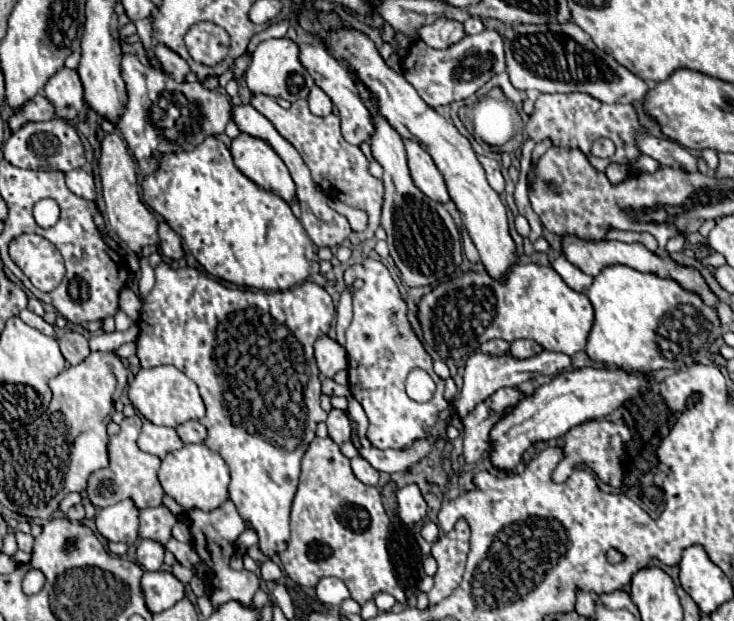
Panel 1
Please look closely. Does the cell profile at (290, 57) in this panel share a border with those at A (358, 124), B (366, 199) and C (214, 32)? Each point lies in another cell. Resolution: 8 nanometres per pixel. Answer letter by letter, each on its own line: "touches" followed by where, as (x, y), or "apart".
A: touches (305, 67)
B: touches (264, 94)
C: apart

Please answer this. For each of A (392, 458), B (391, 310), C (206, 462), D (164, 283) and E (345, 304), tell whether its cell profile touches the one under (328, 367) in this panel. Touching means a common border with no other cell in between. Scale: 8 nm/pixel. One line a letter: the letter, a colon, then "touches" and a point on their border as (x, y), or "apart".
A: apart
B: touches (346, 357)
C: apart
D: touches (314, 353)
E: touches (338, 341)

